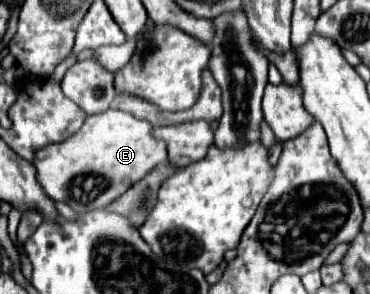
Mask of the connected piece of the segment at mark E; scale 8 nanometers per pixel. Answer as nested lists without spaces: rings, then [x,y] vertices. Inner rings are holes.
[[[117,108],[87,116],[79,132],[59,144],[41,148],[33,160],[45,194],[55,202],[67,202],[75,212],[107,208],[117,196],[125,194],[137,180],[163,162],[167,162],[167,144],[153,138],[153,124]],[[87,178],[93,178],[95,184],[87,182]]]

